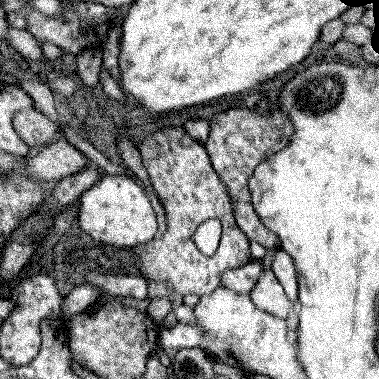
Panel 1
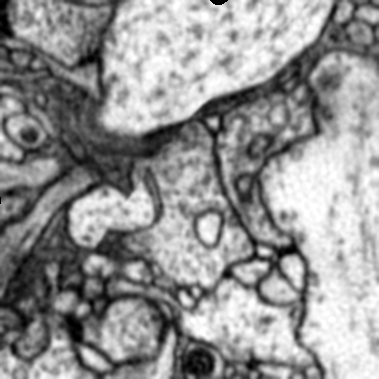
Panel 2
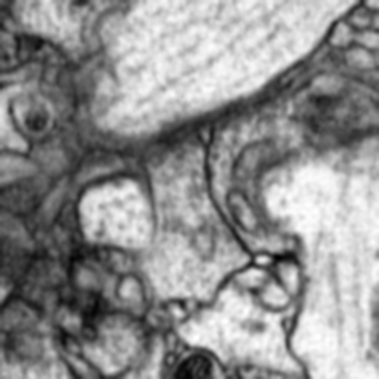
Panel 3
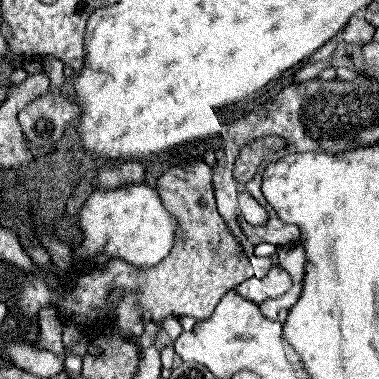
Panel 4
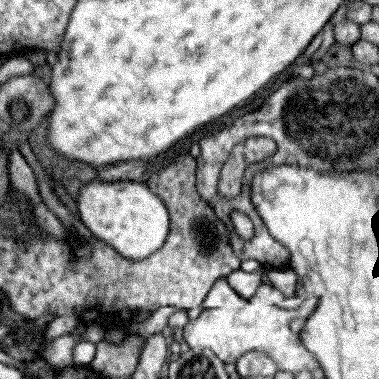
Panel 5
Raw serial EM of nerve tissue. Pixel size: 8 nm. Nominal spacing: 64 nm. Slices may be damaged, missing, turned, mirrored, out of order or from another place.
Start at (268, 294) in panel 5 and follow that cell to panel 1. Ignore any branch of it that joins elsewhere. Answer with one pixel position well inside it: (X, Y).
(268, 295)

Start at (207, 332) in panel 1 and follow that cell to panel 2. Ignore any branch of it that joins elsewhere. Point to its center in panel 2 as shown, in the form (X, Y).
(235, 320)

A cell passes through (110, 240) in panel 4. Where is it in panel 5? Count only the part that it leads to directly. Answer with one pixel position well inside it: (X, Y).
(127, 215)

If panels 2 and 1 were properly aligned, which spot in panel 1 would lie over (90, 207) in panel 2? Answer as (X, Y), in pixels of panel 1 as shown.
(106, 200)

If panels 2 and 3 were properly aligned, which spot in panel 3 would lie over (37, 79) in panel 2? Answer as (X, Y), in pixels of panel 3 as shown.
(44, 67)

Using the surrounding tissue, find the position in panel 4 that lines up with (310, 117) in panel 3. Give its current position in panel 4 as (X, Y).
(312, 112)

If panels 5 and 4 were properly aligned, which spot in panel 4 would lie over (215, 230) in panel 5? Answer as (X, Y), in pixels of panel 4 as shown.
(231, 240)

